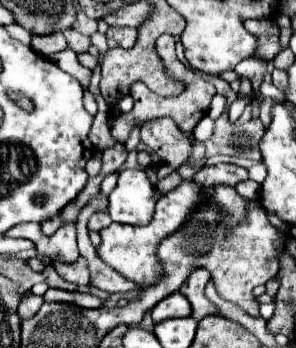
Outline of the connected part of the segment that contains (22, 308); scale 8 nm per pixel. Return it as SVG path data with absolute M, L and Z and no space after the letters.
M27 296L27 298L21 298L21 304L19 304L19 316L23 318L23 320L27 320L27 318L33 318L37 312L39 312L39 308L43 306L43 296Z

